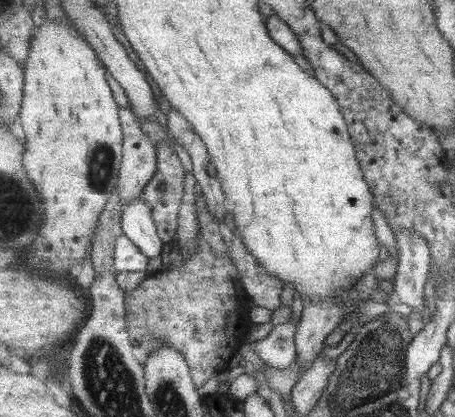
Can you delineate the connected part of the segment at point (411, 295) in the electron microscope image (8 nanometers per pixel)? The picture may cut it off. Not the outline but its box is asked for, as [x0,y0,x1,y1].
[395,229,431,334]

